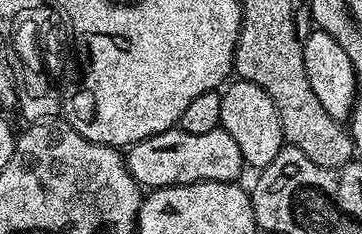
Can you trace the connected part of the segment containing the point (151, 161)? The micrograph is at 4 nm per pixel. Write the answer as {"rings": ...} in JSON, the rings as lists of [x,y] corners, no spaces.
{"rings":[[[178,129],[157,133],[153,137],[132,143],[130,147],[126,148],[125,158],[129,173],[143,189],[176,187],[186,183],[234,183],[240,178],[238,175],[245,171],[241,149],[237,149],[237,141],[233,141],[233,137],[229,137],[229,133],[225,133],[221,129],[192,135]]]}

